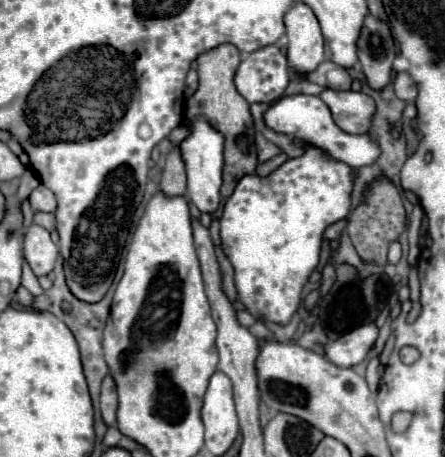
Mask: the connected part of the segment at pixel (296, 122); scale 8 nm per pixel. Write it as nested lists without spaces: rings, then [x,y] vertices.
[[[315,95],[281,97],[281,99],[277,99],[275,103],[269,105],[269,109],[263,113],[263,119],[265,119],[265,125],[269,129],[273,129],[277,133],[283,133],[283,135],[289,135],[289,137],[295,137],[295,139],[303,141],[309,147],[317,147],[327,157],[331,157],[335,161],[343,161],[351,167],[371,165],[379,157],[377,141],[371,135],[349,135],[349,133],[341,131],[335,125],[327,105]]]

